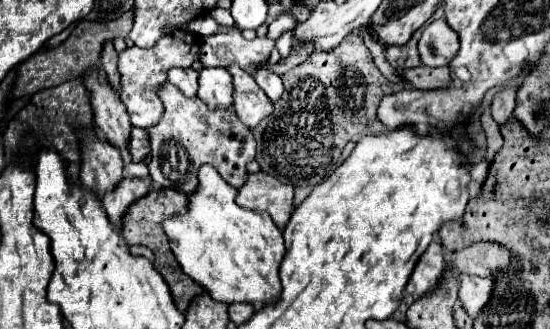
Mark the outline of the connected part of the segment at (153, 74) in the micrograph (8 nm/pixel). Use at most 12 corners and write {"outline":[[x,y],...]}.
{"outline":[[162,35],[150,49],[120,53],[120,99],[130,123],[162,117],[154,89],[170,67],[190,67],[200,35]]}

